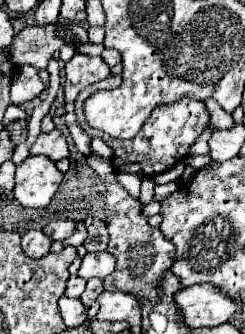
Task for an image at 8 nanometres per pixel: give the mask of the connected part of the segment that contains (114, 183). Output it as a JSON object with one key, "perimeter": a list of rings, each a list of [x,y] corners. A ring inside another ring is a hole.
{"perimeter":[[[98,154],[86,156],[86,158],[88,158],[88,164],[104,178],[108,186],[108,194],[106,194],[106,222],[110,232],[108,252],[116,258],[116,270],[108,278],[104,278],[104,288],[124,290],[134,296],[144,296],[150,302],[156,302],[158,296],[162,294],[162,290],[156,288],[156,282],[172,266],[174,244],[166,240],[158,228],[152,228],[146,222],[146,216],[142,216],[140,212],[142,210],[140,200],[132,198],[126,192],[126,188],[116,180],[116,170],[108,158],[100,158]]]}

